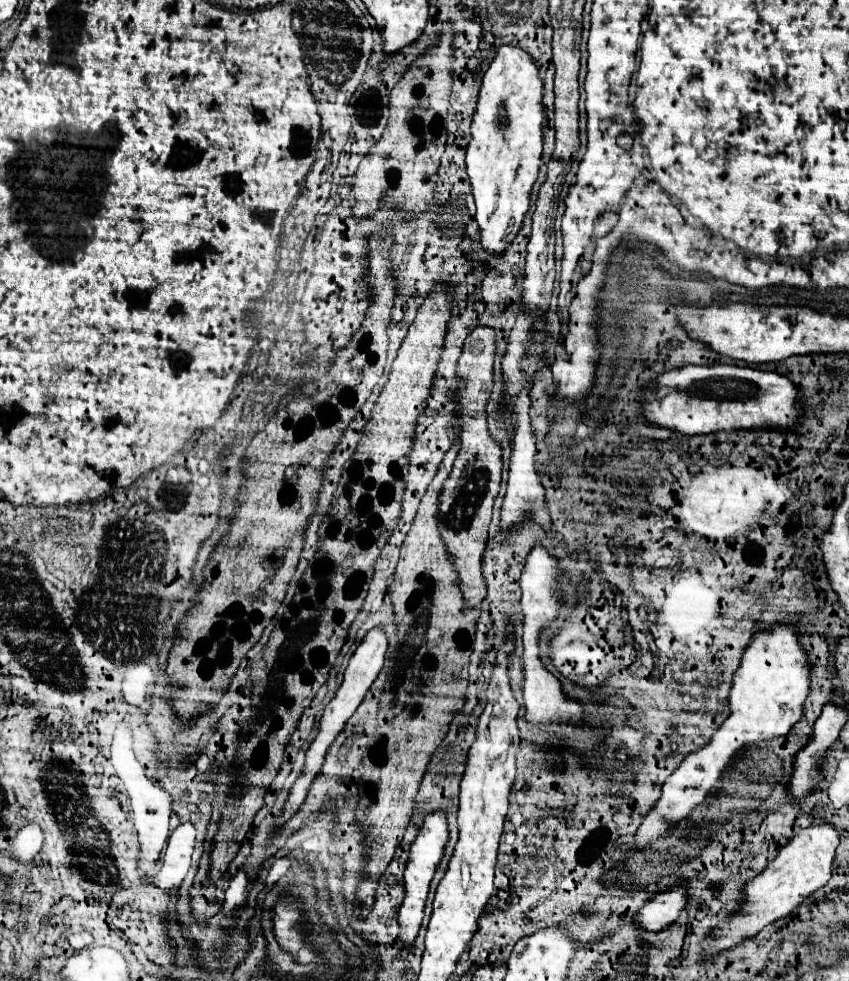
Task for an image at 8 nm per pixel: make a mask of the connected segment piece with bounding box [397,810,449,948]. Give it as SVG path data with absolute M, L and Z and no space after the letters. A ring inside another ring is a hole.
M435 810L431 814L425 816L415 840L411 842L411 848L409 848L409 858L407 858L407 864L405 864L405 874L403 874L403 884L405 884L405 898L403 898L403 904L399 908L399 940L401 940L401 946L403 948L413 948L415 946L415 938L419 934L419 928L421 928L421 920L423 920L423 908L425 908L425 900L427 900L427 894L429 894L429 884L435 876L435 870L443 858L443 850L445 850L445 844L449 840L449 830L447 830L447 816L443 810Z

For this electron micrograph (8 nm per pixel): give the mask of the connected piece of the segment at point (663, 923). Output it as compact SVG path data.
M681 884L681 886L673 888L671 892L657 894L653 900L645 902L643 908L639 910L637 918L633 920L633 926L639 930L647 930L647 932L665 930L685 908L685 904L687 904L685 890L687 890L687 886Z

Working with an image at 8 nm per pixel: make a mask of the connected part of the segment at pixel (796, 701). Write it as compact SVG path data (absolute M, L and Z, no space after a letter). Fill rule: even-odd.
M775 624L769 630L761 630L753 636L749 648L743 654L741 666L735 672L733 688L729 696L729 718L717 728L713 740L689 754L681 766L667 778L663 784L661 800L655 810L643 820L641 828L635 834L639 848L667 838L667 832L673 830L689 812L709 796L709 790L721 778L723 770L731 764L737 750L743 746L765 742L777 736L785 736L801 716L801 706L809 694L809 664L807 654L799 648L799 636L789 624Z

